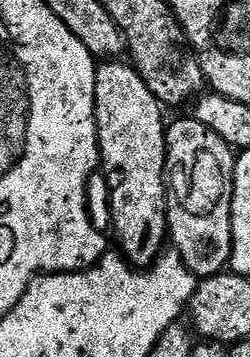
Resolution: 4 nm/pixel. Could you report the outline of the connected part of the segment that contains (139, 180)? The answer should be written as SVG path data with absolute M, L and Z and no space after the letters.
M110 59L98 65L96 81L96 111L100 161L110 172L114 190L110 193L110 209L114 212L114 229L118 232L121 252L135 267L150 267L163 256L162 244L168 241L168 170L166 167L166 131L168 121L162 118L164 106L144 83L133 64Z

